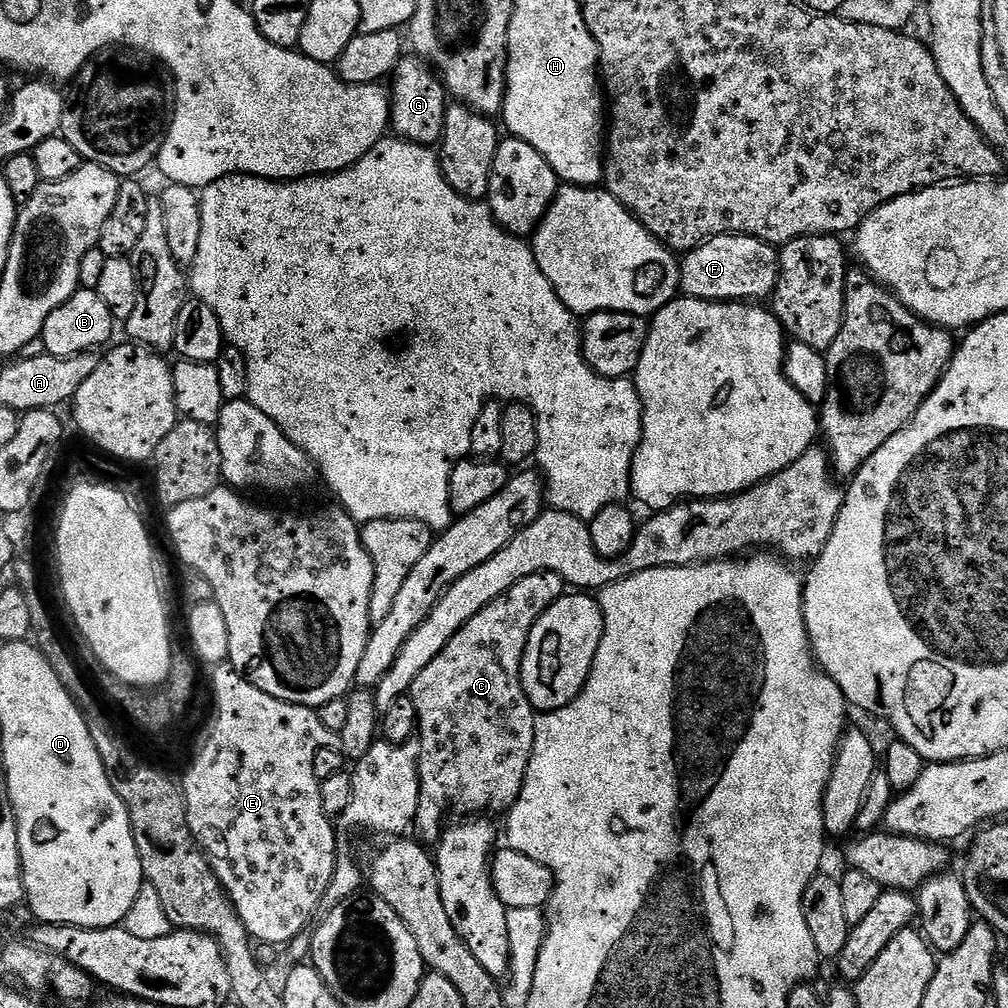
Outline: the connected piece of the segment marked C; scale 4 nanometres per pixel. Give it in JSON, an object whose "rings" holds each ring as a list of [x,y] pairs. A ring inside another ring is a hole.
{"rings":[[[553,572],[530,574],[522,578],[522,582],[514,582],[514,586],[490,602],[486,610],[478,610],[478,614],[474,614],[474,618],[470,618],[470,622],[466,622],[450,642],[446,642],[442,654],[438,654],[438,658],[434,658],[434,662],[414,678],[410,695],[420,742],[420,801],[414,832],[425,845],[439,845],[446,827],[444,819],[451,812],[457,812],[460,818],[469,814],[492,814],[488,812],[511,809],[519,801],[534,750],[538,715],[520,677],[524,651],[538,618],[542,618],[544,611],[565,592],[563,578]]]}

